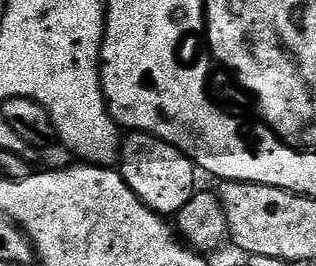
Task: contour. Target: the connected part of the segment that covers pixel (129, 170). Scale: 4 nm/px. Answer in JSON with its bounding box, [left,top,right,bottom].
[120,132,196,215]

